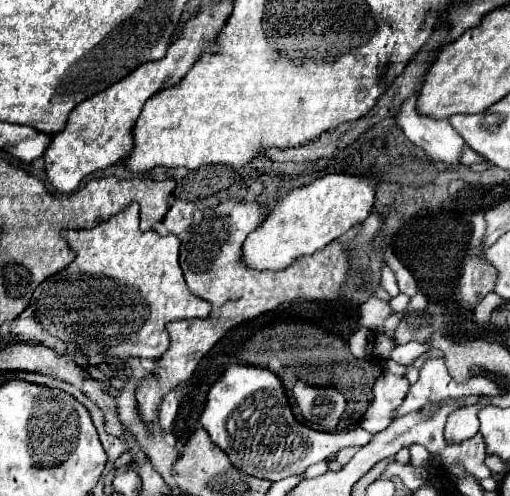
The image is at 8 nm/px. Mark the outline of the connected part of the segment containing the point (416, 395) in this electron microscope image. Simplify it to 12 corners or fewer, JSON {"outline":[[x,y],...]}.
{"outline":[[429,356],[393,420],[427,402],[469,396],[443,356]]}

